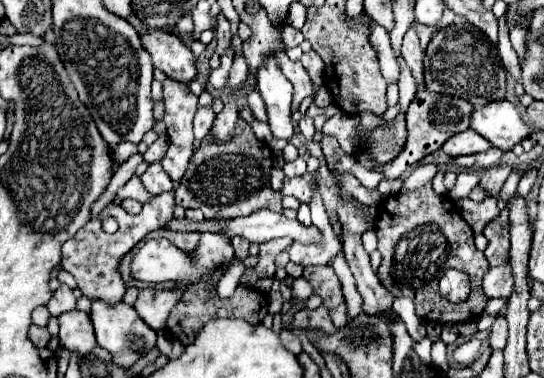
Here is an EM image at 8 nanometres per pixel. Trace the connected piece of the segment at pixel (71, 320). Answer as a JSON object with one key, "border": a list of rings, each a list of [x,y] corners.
{"border":[[[70,310],[58,316],[60,322],[60,342],[68,350],[78,350],[80,358],[86,356],[94,346],[94,328],[90,322],[90,316],[80,310]]]}

